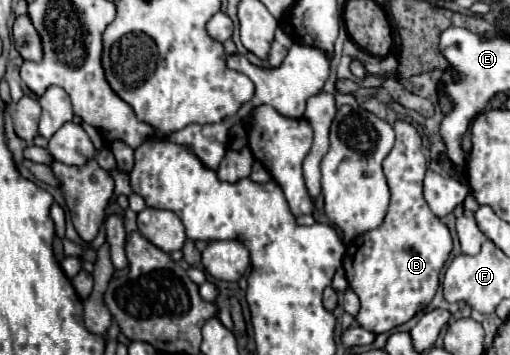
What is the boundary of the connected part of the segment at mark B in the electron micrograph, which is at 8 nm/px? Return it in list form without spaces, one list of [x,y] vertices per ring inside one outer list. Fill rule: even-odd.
[[[398,120],[394,130],[396,144],[384,160],[384,174],[392,192],[388,214],[380,228],[350,242],[342,262],[348,284],[360,298],[360,312],[356,314],[356,320],[362,328],[374,334],[390,332],[432,302],[440,284],[440,270],[452,250],[452,236],[448,228],[430,214],[430,208],[422,198],[422,178],[426,174],[422,138],[406,120]]]

